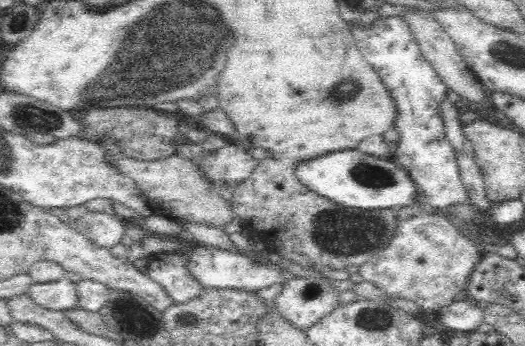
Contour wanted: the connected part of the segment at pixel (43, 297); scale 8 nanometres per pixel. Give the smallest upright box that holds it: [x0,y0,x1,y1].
[25,277,75,311]

